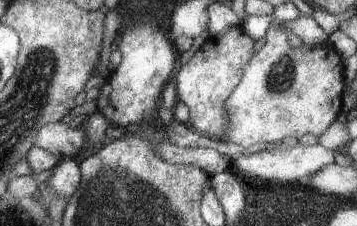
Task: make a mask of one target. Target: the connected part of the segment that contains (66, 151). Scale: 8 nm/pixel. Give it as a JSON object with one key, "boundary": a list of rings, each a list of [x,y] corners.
{"boundary":[[[52,123],[42,125],[36,137],[36,145],[40,149],[46,149],[50,155],[54,155],[60,161],[64,157],[74,157],[78,149],[86,143],[86,131],[82,127],[72,127],[70,123]]]}

